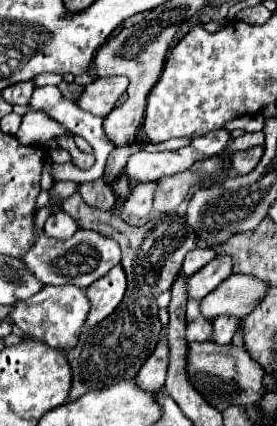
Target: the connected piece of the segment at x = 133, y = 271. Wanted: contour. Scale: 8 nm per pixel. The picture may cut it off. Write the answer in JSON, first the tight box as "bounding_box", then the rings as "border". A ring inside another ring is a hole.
{"bounding_box":[63,192,197,402],"border":[[[79,192],[71,194],[63,202],[63,210],[79,224],[79,228],[95,230],[103,236],[113,238],[123,250],[121,266],[127,274],[127,292],[115,312],[93,328],[83,330],[77,346],[67,352],[67,360],[73,368],[73,386],[69,392],[69,402],[73,402],[93,388],[111,386],[125,378],[137,376],[139,368],[151,356],[153,348],[161,338],[163,326],[157,318],[157,296],[169,290],[177,274],[181,274],[183,258],[189,250],[197,246],[197,236],[177,216],[153,218],[143,226],[125,224],[125,220],[111,212],[89,208]]]}

